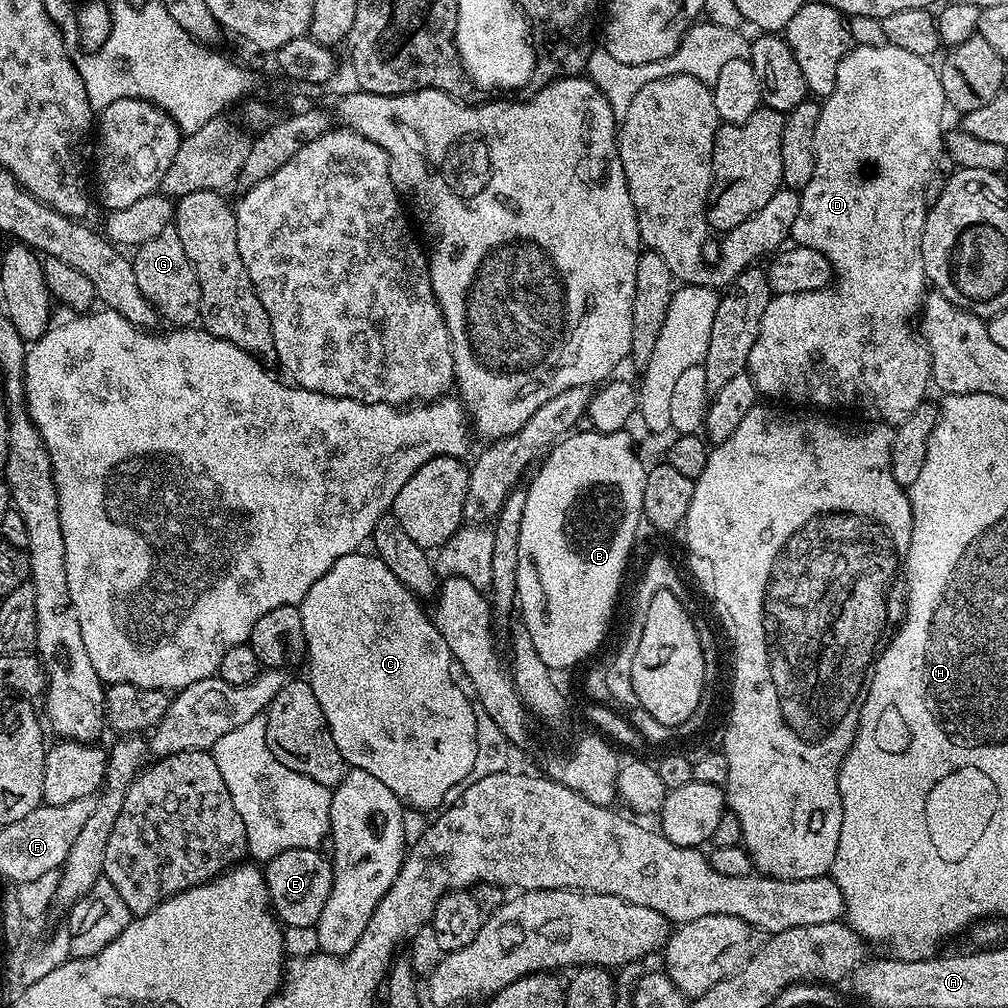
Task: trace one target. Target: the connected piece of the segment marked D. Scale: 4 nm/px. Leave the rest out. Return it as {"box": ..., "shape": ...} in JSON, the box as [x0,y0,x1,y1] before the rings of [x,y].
{"box":[746,42,946,426],"shape":[[[879,42],[879,43],[880,43],[880,44],[860,44],[860,45],[858,45],[858,46],[857,46],[857,48],[856,48],[856,45],[855,45],[855,46],[852,46],[852,47],[849,47],[849,50],[848,50],[848,53],[846,53],[846,55],[844,55],[844,57],[843,57],[843,58],[842,58],[842,62],[841,62],[841,63],[840,63],[840,65],[839,65],[839,66],[838,66],[838,78],[837,78],[837,79],[836,79],[836,81],[835,81],[835,82],[834,82],[834,90],[833,90],[833,91],[832,91],[832,93],[831,93],[831,94],[829,94],[829,96],[828,96],[828,97],[826,97],[826,99],[825,99],[825,100],[824,100],[824,101],[823,101],[823,103],[821,103],[821,105],[820,105],[820,117],[819,117],[819,118],[818,118],[818,130],[814,130],[814,154],[815,154],[815,155],[816,155],[816,165],[815,165],[815,166],[814,166],[814,178],[810,178],[810,182],[809,182],[809,183],[808,183],[808,184],[807,184],[807,186],[806,186],[806,187],[805,187],[805,188],[803,188],[803,189],[802,189],[802,191],[801,191],[801,192],[800,192],[800,209],[799,209],[799,210],[798,210],[798,218],[794,218],[794,226],[793,226],[793,227],[792,227],[792,234],[791,234],[791,239],[792,239],[792,240],[793,240],[793,241],[795,241],[795,243],[796,243],[796,244],[797,244],[797,245],[799,245],[799,247],[802,247],[802,248],[813,248],[813,249],[814,249],[814,250],[818,250],[818,251],[819,251],[819,252],[821,252],[821,254],[822,254],[822,255],[823,255],[823,256],[824,256],[824,257],[825,257],[825,258],[827,258],[827,260],[829,260],[829,261],[830,261],[830,262],[831,262],[831,264],[832,264],[832,271],[833,271],[833,273],[834,273],[834,279],[833,279],[833,281],[832,281],[832,283],[831,283],[831,284],[829,284],[829,285],[828,285],[828,287],[827,287],[827,288],[819,288],[819,289],[818,289],[818,290],[814,290],[814,291],[813,291],[813,292],[799,292],[799,293],[798,293],[798,294],[782,294],[782,295],[781,295],[781,296],[778,296],[778,295],[773,295],[773,297],[772,297],[772,300],[771,300],[771,302],[770,302],[770,303],[769,303],[769,304],[765,304],[765,305],[763,305],[763,308],[762,308],[762,311],[764,311],[764,313],[762,313],[762,314],[761,314],[761,316],[760,316],[760,317],[758,317],[758,323],[759,323],[759,326],[760,326],[760,333],[759,333],[759,334],[758,334],[758,338],[757,338],[757,339],[756,339],[756,341],[755,341],[755,342],[754,342],[754,350],[750,350],[750,358],[749,358],[749,359],[748,359],[748,367],[747,367],[747,369],[746,369],[746,371],[747,371],[747,373],[748,373],[748,375],[749,375],[749,376],[751,376],[751,378],[752,378],[752,381],[753,381],[753,382],[755,382],[755,383],[756,383],[756,390],[757,390],[757,393],[759,393],[759,395],[760,395],[760,396],[761,396],[761,397],[764,397],[764,396],[769,396],[769,398],[768,398],[768,397],[764,397],[764,398],[767,398],[767,399],[768,399],[768,400],[769,400],[769,401],[772,401],[772,402],[780,402],[780,401],[776,401],[776,400],[789,400],[789,402],[790,402],[790,403],[792,403],[792,404],[813,404],[813,406],[814,406],[814,407],[816,407],[816,408],[813,408],[813,409],[816,409],[816,410],[824,410],[824,409],[820,409],[820,408],[861,408],[861,410],[862,410],[862,411],[864,411],[864,412],[877,412],[877,414],[878,414],[878,415],[880,415],[880,416],[877,416],[877,417],[879,417],[879,419],[880,419],[880,420],[881,420],[881,421],[884,421],[884,422],[887,422],[887,423],[889,423],[889,424],[891,424],[891,425],[893,425],[893,426],[896,426],[896,425],[899,425],[899,424],[900,424],[900,423],[901,423],[901,422],[903,422],[903,420],[905,420],[905,419],[906,419],[906,418],[910,418],[910,414],[914,414],[914,410],[915,410],[915,409],[916,409],[916,408],[917,408],[917,407],[918,407],[918,405],[920,405],[920,404],[922,404],[922,403],[925,403],[925,400],[926,400],[926,397],[927,397],[927,396],[924,396],[924,395],[926,395],[926,394],[927,394],[927,392],[928,392],[928,384],[929,384],[929,388],[930,388],[930,381],[931,381],[931,380],[932,380],[932,359],[931,359],[931,358],[929,358],[929,357],[928,357],[928,345],[927,345],[927,344],[925,344],[925,343],[924,343],[924,341],[923,341],[923,339],[921,339],[921,337],[920,337],[920,336],[919,336],[919,335],[918,335],[918,332],[917,332],[917,329],[916,329],[916,328],[915,328],[915,327],[914,327],[914,321],[915,321],[915,320],[916,320],[916,319],[917,319],[917,316],[918,316],[918,313],[919,313],[919,312],[920,312],[920,311],[921,311],[921,308],[922,308],[922,305],[923,305],[923,303],[924,303],[924,298],[925,298],[925,295],[926,295],[926,277],[925,277],[925,275],[924,275],[924,263],[923,263],[923,262],[922,262],[922,230],[923,230],[923,229],[924,229],[924,217],[925,217],[925,215],[926,215],[926,205],[925,205],[925,203],[924,203],[924,183],[925,183],[925,182],[926,182],[926,178],[927,178],[927,177],[928,177],[928,175],[929,175],[929,174],[930,174],[930,170],[931,170],[931,169],[932,169],[932,166],[933,166],[933,164],[935,164],[935,163],[936,163],[936,157],[937,157],[937,156],[939,156],[939,155],[941,155],[941,152],[942,152],[942,149],[943,149],[943,148],[944,148],[944,137],[943,137],[943,136],[944,136],[944,134],[945,134],[945,132],[946,132],[946,128],[945,128],[945,126],[944,126],[944,127],[943,127],[943,124],[944,124],[944,112],[945,112],[945,113],[946,113],[946,101],[945,101],[945,98],[944,98],[944,91],[943,91],[943,90],[942,90],[942,82],[941,82],[941,81],[940,81],[940,73],[939,73],[939,71],[937,71],[937,69],[936,69],[936,68],[935,68],[935,67],[933,67],[933,65],[932,65],[932,68],[931,68],[931,66],[930,66],[930,65],[928,65],[928,64],[931,64],[931,63],[929,63],[929,61],[928,61],[928,60],[927,60],[927,59],[925,59],[925,57],[922,57],[922,56],[919,56],[919,55],[918,55],[918,54],[910,54],[910,50],[898,50],[898,46],[894,46],[894,45],[893,45],[893,44],[889,44],[889,43],[887,43],[887,42]]]}

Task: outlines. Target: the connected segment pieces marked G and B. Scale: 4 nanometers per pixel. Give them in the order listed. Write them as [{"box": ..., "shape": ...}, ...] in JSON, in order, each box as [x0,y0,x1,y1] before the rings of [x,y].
[{"box":[131,227,200,326],"shape":[[[168,227],[158,234],[158,238],[150,238],[150,242],[139,245],[135,249],[136,256],[131,257],[134,266],[134,278],[138,278],[138,290],[142,290],[153,308],[157,317],[169,320],[172,326],[192,326],[200,320],[200,287],[198,286],[198,274],[196,267],[186,258],[186,250],[182,246],[182,241],[178,239],[175,227]]]},{"box":[516,430,646,669],"shape":[[[595,430],[577,431],[569,434],[555,445],[543,457],[540,469],[536,472],[532,484],[527,485],[526,514],[522,514],[522,534],[518,534],[518,578],[516,579],[516,594],[518,597],[518,612],[524,620],[530,635],[534,640],[535,649],[548,668],[566,667],[575,669],[579,660],[584,660],[604,640],[604,631],[608,628],[608,619],[612,616],[612,603],[616,600],[616,591],[620,588],[620,579],[624,576],[624,567],[628,564],[628,555],[632,552],[632,543],[636,540],[636,527],[642,524],[644,503],[644,478],[646,464],[636,457],[636,448],[627,436],[627,431],[602,433]]]}]

